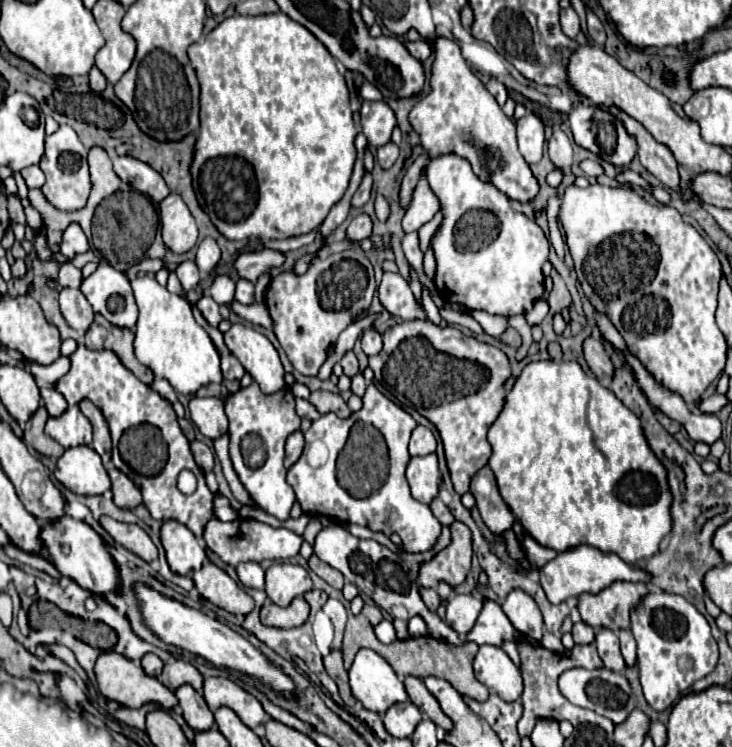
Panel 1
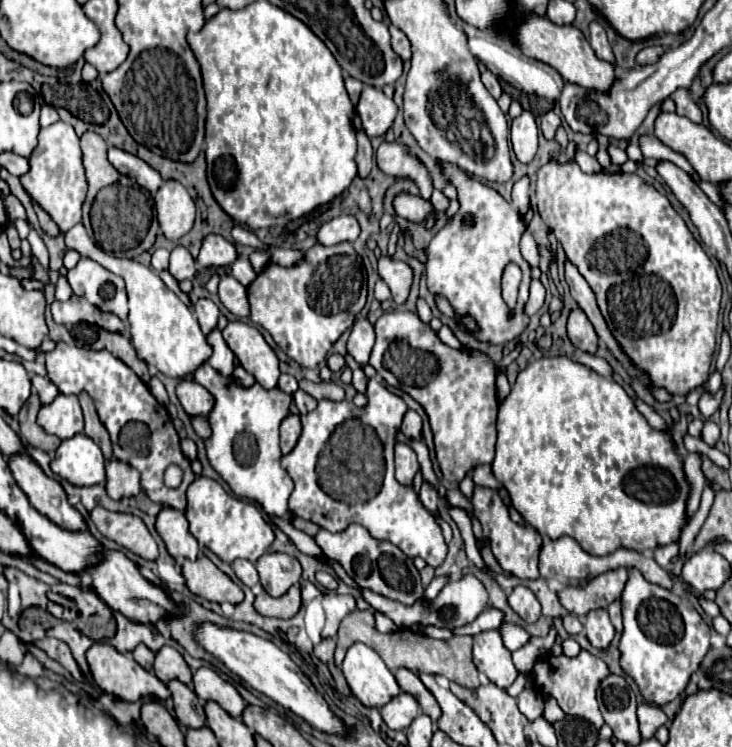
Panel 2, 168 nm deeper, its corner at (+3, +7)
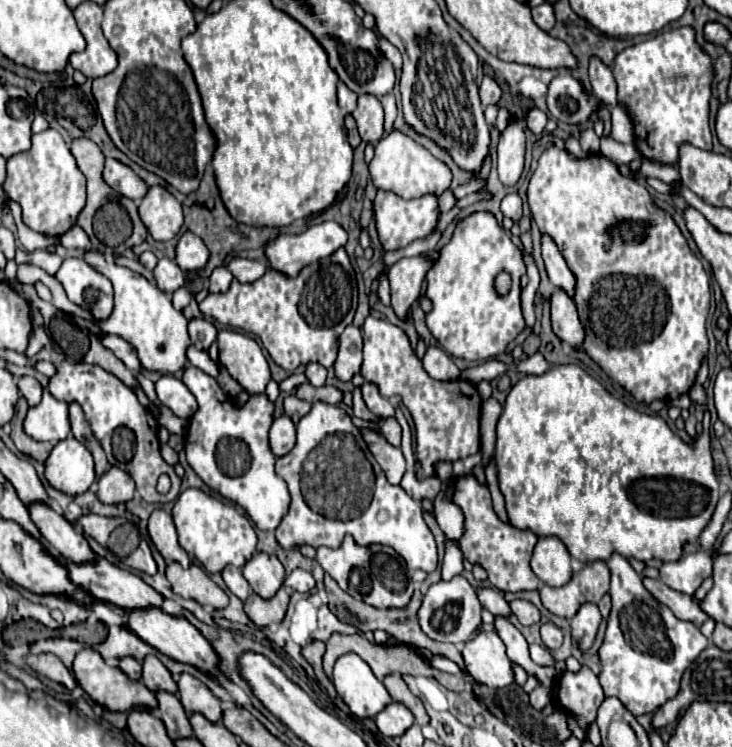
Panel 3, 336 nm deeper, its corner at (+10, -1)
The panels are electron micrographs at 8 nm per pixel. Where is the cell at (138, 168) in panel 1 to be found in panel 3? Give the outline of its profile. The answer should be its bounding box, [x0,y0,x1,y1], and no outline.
[104,159,148,205]

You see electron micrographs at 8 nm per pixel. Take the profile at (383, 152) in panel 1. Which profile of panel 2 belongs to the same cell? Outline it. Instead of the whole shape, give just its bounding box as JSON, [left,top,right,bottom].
[377,141,433,199]

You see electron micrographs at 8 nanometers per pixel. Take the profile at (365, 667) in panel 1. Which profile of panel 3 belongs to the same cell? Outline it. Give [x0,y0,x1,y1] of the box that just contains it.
[332,653,392,719]

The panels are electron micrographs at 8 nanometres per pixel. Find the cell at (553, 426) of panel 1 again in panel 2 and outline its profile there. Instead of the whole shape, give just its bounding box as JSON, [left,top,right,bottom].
[493,357,691,555]

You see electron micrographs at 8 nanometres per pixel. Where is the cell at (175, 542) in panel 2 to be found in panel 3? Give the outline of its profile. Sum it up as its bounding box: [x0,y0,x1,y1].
[148,509,190,567]

